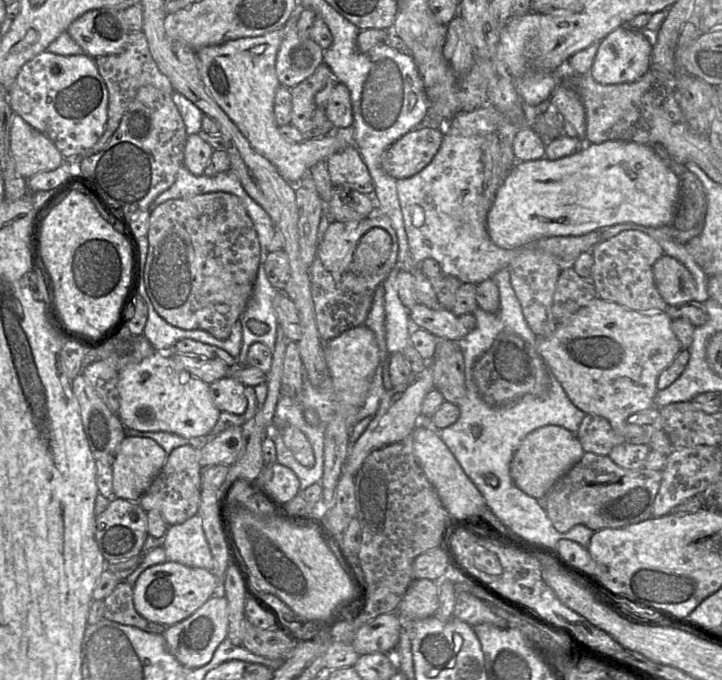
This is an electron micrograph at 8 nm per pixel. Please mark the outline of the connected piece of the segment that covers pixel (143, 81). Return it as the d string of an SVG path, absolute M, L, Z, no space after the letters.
M143 31L130 32L126 48L122 53L97 57L95 63L108 90L108 117L104 133L97 143L89 150L89 155L95 154L103 149L117 130L124 113L141 87L153 86L170 95L173 95L175 92L170 80L160 71L154 61Z

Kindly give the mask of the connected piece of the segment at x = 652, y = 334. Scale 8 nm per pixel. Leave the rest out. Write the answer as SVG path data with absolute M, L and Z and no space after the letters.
M596 297L566 321L558 323L550 336L537 337L536 351L574 405L586 414L606 418L619 436L635 438L644 434L644 428L629 424L627 418L654 407L658 377L683 349L672 331L671 322L663 311L639 312Z

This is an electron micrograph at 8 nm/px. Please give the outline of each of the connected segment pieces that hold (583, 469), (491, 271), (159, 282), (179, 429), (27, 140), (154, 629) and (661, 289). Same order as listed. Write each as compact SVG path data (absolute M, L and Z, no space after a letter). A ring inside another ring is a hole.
M584 452L581 460L576 465L574 465L566 474L561 476L546 494L546 513L552 521L555 529L561 533L568 532L577 524L583 524L595 532L605 528L622 528L631 524L639 523L652 516L652 507L660 488L662 475L662 470L649 470L643 467L635 470L625 469L616 465L609 456L598 455L591 452Z
M547 100L536 106L524 105L525 125L512 123L492 105L471 112L459 113L446 125L442 145L432 161L417 174L396 181L410 253L418 265L427 258L433 258L440 264L443 273L458 278L462 283L475 285L491 278L499 270L509 268L512 260L519 254L519 250L502 249L496 246L489 237L486 218L491 201L485 198L482 147L487 136L494 132L514 138L522 128L533 127L537 117L548 108L549 101ZM413 205L419 205L424 211L425 222L420 227L414 226L412 221L411 207Z
M213 192L168 200L151 212L147 240L143 277L157 314L177 328L204 330L217 339L227 339L252 296L261 254L254 224L240 198L226 192Z
M172 351L155 352L119 371L118 393L117 416L126 429L166 431L190 440L209 434L221 413L212 400L210 384L193 376L175 362Z
M14 113L10 150L16 171L24 179L57 169L65 161L54 143Z
M126 581L117 584L104 599L104 618L123 625L131 625L149 633L162 634L166 626L144 618L134 607L133 587Z
M662 255L653 265L653 276L658 292L668 305L683 304L694 299L694 278L675 258Z

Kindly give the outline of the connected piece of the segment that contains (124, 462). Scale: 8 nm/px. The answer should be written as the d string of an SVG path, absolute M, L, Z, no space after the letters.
M125 437L112 465L114 497L138 501L160 473L166 459L167 453L153 439Z

